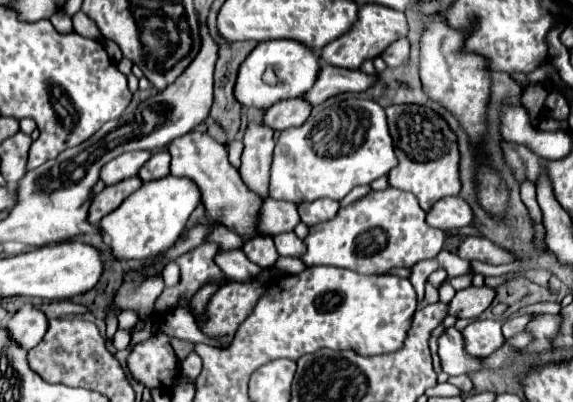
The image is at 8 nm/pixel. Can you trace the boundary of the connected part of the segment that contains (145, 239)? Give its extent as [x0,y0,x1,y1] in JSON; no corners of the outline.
[98,176,198,260]

